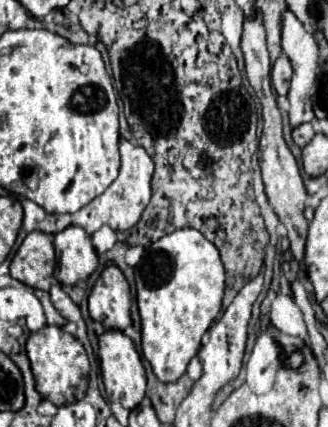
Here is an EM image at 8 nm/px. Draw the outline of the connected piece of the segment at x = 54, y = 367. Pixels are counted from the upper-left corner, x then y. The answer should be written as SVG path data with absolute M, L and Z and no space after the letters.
M44 326L42 330L30 334L26 342L26 354L30 358L30 366L36 378L36 390L42 394L42 398L54 402L56 406L72 404L84 398L88 388L90 362L78 338L64 332L60 326Z

